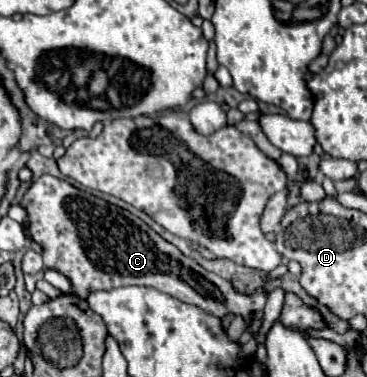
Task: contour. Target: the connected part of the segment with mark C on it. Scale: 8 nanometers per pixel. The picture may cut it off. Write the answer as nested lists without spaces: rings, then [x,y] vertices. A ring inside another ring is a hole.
[[[41,175],[31,181],[19,205],[27,211],[27,235],[43,247],[45,267],[65,273],[71,279],[73,295],[85,299],[91,289],[145,285],[195,305],[219,319],[227,313],[239,315],[247,321],[247,331],[253,337],[259,333],[265,307],[263,293],[249,297],[235,293],[229,281],[199,267],[129,211],[89,195],[53,175]]]

